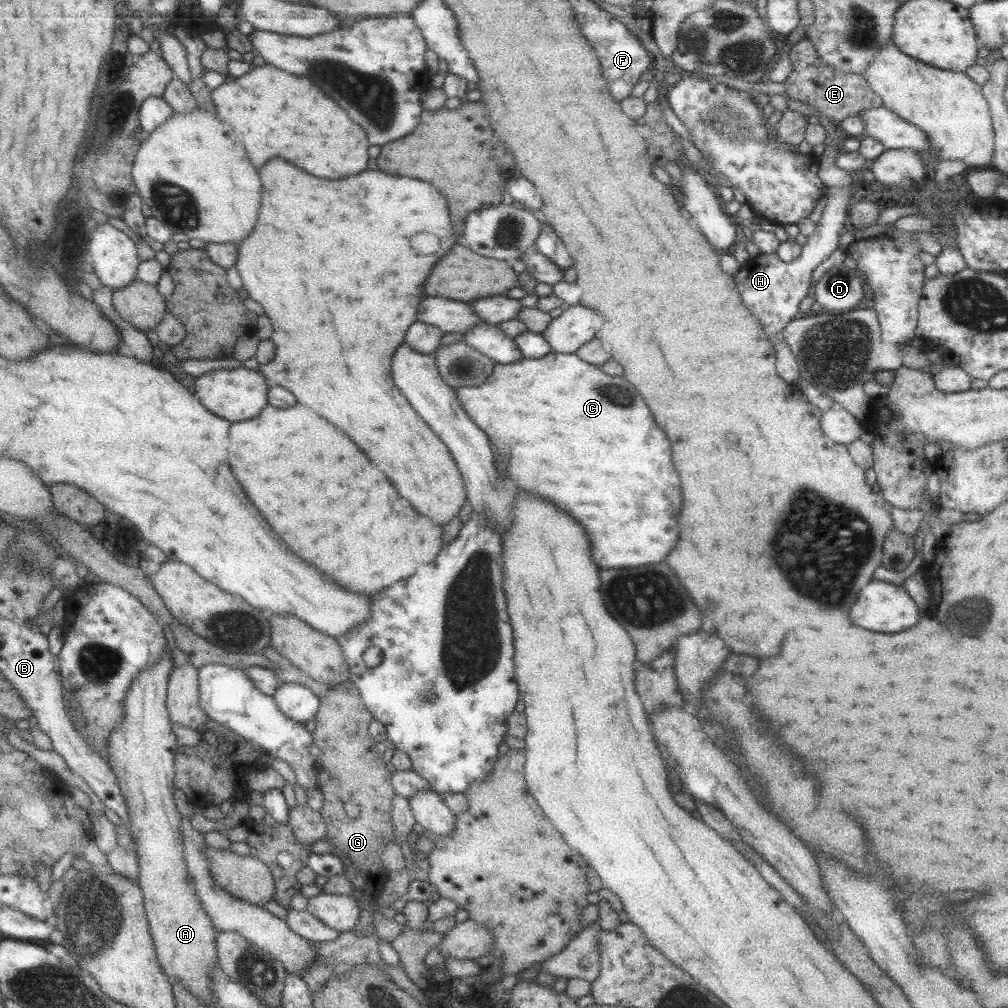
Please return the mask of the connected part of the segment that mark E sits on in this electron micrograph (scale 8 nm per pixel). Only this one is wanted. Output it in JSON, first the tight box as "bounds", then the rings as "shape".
{"bounds":[783,37,882,123],"shape":[[[805,37],[790,48],[789,61],[791,61],[791,73],[784,82],[783,94],[786,94],[789,99],[813,107],[833,123],[838,123],[848,116],[855,116],[861,110],[869,110],[869,108],[882,105],[881,99],[869,89],[863,76],[853,73],[837,74],[833,69],[825,67],[819,55],[815,53],[815,47]]]}

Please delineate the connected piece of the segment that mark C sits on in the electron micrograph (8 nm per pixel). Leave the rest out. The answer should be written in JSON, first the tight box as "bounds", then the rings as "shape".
{"bounds":[453,351,681,568],"shape":[[[551,351],[539,358],[521,357],[518,361],[507,364],[495,363],[487,378],[478,386],[460,384],[460,387],[453,389],[460,408],[473,421],[473,424],[487,435],[493,450],[495,450],[495,460],[501,460],[501,464],[503,464],[502,469],[505,474],[503,478],[511,480],[519,490],[535,494],[535,496],[543,498],[545,502],[557,506],[559,510],[567,512],[569,516],[573,516],[583,526],[583,530],[589,538],[591,560],[597,566],[601,566],[601,568],[635,568],[644,564],[661,563],[667,550],[671,550],[671,546],[675,546],[675,538],[679,534],[675,514],[679,514],[681,492],[679,492],[679,478],[677,478],[673,464],[671,464],[669,440],[665,438],[663,430],[659,430],[655,426],[647,406],[643,404],[643,400],[639,398],[639,394],[635,392],[635,388],[627,380],[605,374],[598,366],[581,360],[575,354],[561,354]]]}

